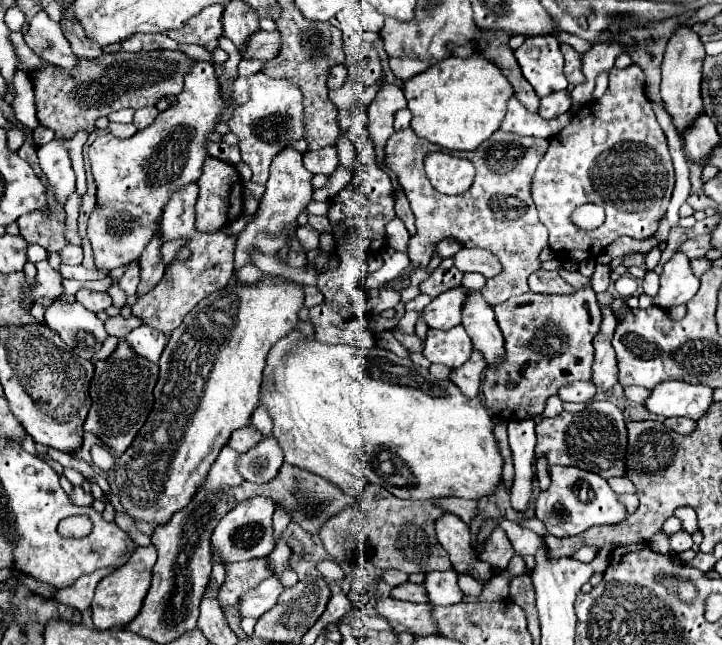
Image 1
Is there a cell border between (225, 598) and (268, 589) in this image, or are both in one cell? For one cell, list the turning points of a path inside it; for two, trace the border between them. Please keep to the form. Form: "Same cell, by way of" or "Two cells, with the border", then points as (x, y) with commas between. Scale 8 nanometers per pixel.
Two cells, with the border (237, 608), (239, 596), (242, 596), (243, 592), (256, 587), (264, 579), (275, 576)

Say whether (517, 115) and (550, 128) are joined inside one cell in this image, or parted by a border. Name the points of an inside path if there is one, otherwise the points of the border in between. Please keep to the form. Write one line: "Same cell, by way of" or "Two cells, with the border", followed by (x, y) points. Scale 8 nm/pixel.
Same cell, by way of (528, 128)

